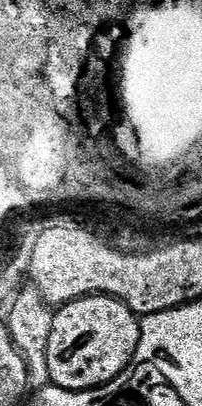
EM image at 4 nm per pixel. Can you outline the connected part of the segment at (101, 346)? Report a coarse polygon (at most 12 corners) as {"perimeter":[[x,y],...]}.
{"perimeter":[[107,294],[68,302],[48,336],[48,372],[95,390],[130,365],[139,315]]}

